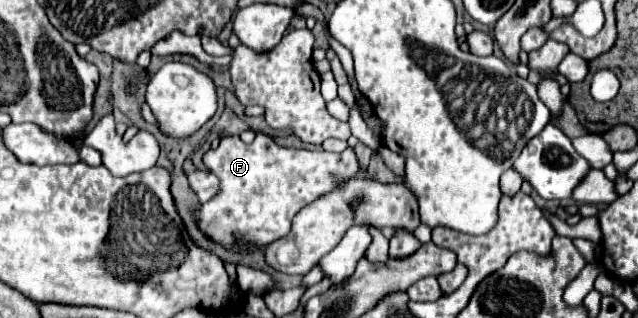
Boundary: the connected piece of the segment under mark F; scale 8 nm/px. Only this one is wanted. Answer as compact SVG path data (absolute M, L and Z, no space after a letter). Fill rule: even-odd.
M262 131L246 145L240 137L224 137L216 149L204 153L206 167L218 175L220 193L196 209L198 229L212 241L226 249L264 247L290 231L294 215L318 197L334 191L346 179L356 177L358 159L348 147L344 153L312 151L312 149L286 149L274 143Z

